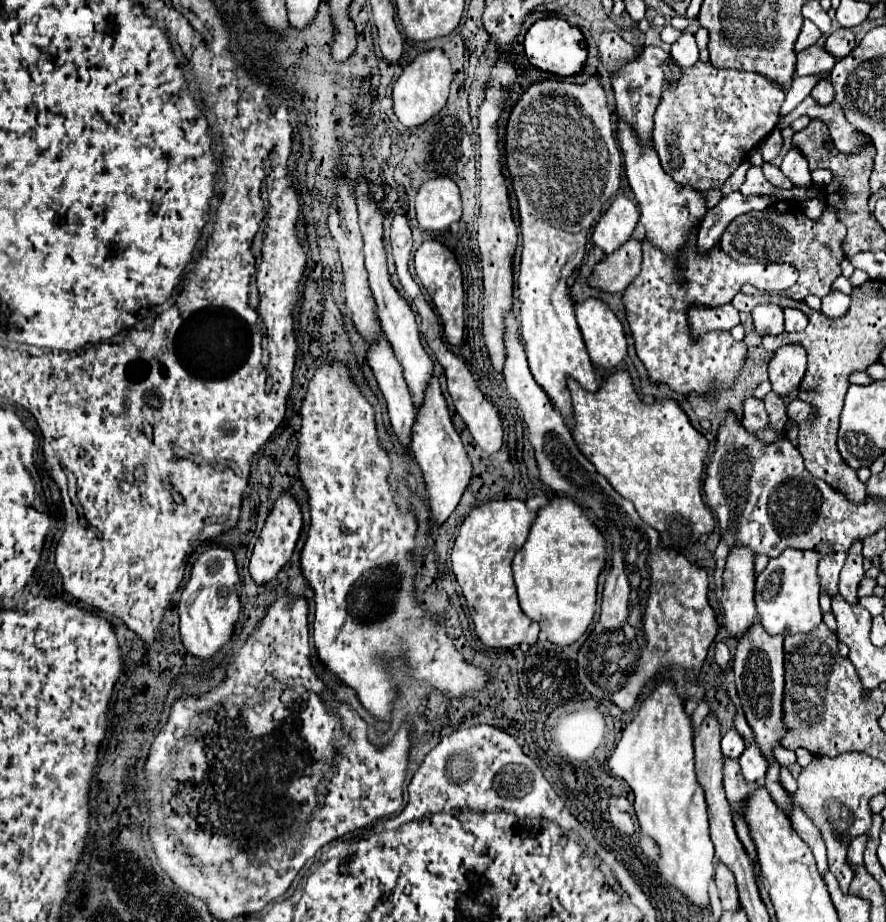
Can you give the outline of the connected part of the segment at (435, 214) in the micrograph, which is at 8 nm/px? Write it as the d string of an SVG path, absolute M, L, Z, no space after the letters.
M434 178L420 186L416 194L416 218L424 230L448 230L462 216L460 192L454 180Z

